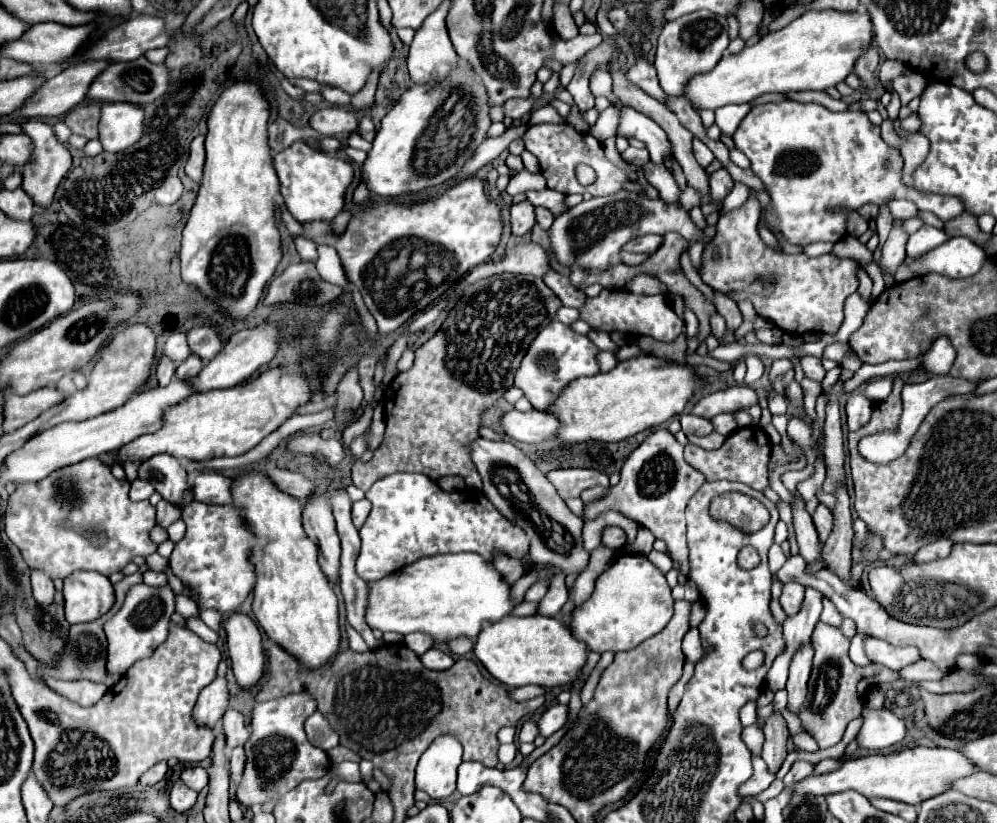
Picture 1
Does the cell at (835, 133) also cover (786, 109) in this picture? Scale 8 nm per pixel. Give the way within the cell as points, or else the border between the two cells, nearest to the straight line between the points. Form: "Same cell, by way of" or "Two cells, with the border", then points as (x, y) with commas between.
Same cell, by way of (836, 121), (821, 124), (797, 109)

